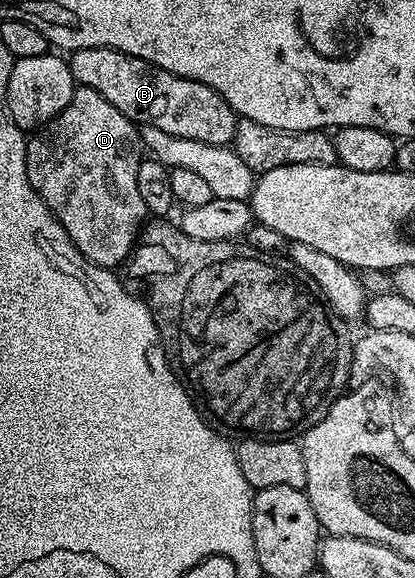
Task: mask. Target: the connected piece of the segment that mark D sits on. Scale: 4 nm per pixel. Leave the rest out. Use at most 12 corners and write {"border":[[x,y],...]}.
{"border":[[96,89],[26,139],[76,249],[125,264],[148,219],[134,120]]}

